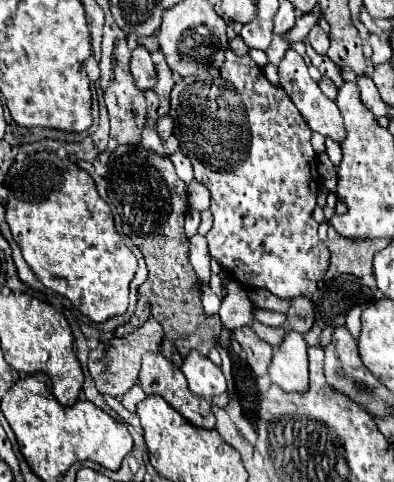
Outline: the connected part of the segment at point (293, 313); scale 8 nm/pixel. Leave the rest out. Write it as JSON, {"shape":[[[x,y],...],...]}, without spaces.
{"shape":[[[292,298],[288,310],[288,326],[296,332],[308,332],[314,324],[314,306],[308,298]]]}

